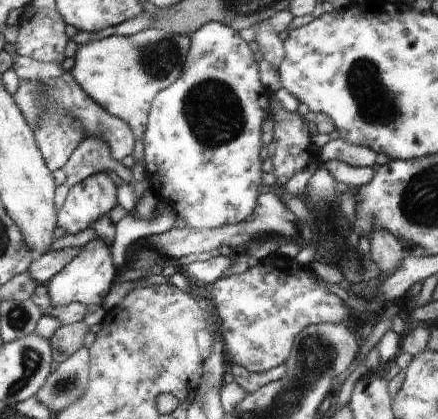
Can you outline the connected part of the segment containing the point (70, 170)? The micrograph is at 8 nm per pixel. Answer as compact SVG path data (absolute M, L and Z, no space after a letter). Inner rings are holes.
M103 137L82 139L62 170L66 173L67 179L65 183L59 185L58 196L55 197L59 209L63 207L70 187L96 173L115 171L114 173L117 173L123 181L128 184L133 182L133 173L126 166L123 167L121 161L113 159L107 141Z

